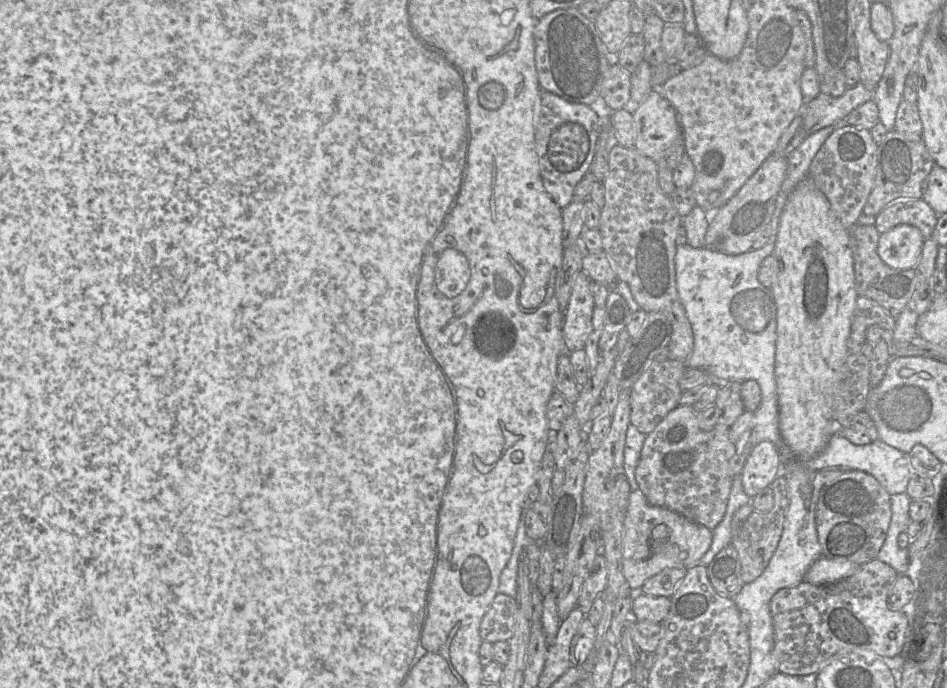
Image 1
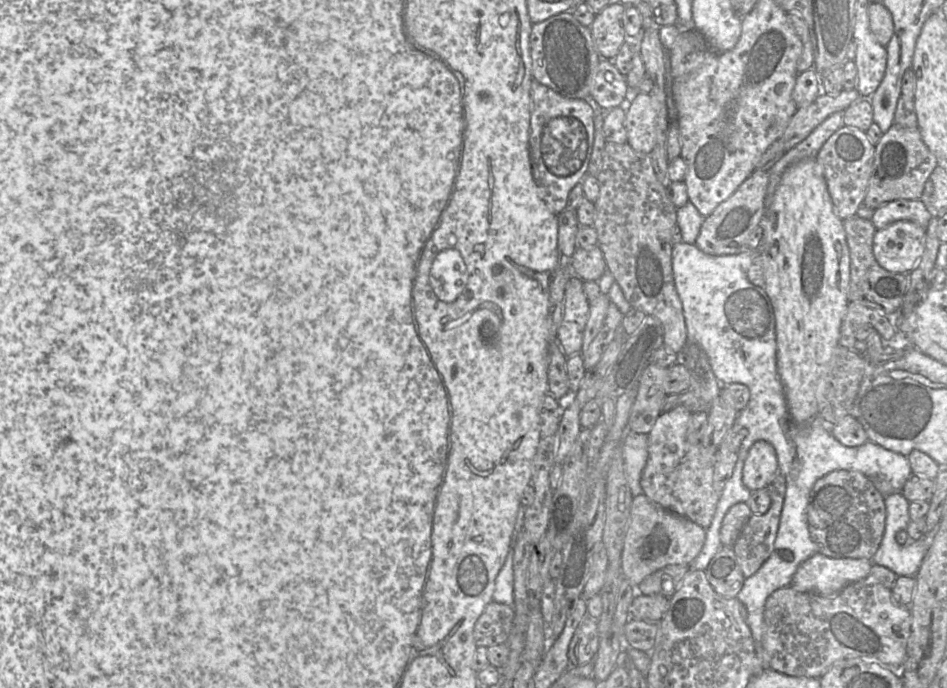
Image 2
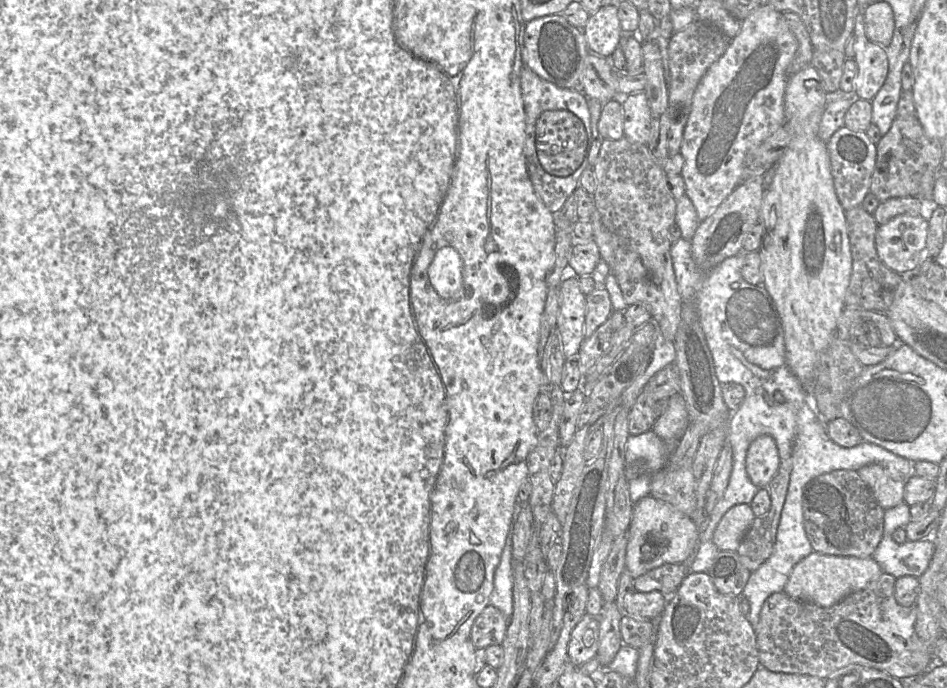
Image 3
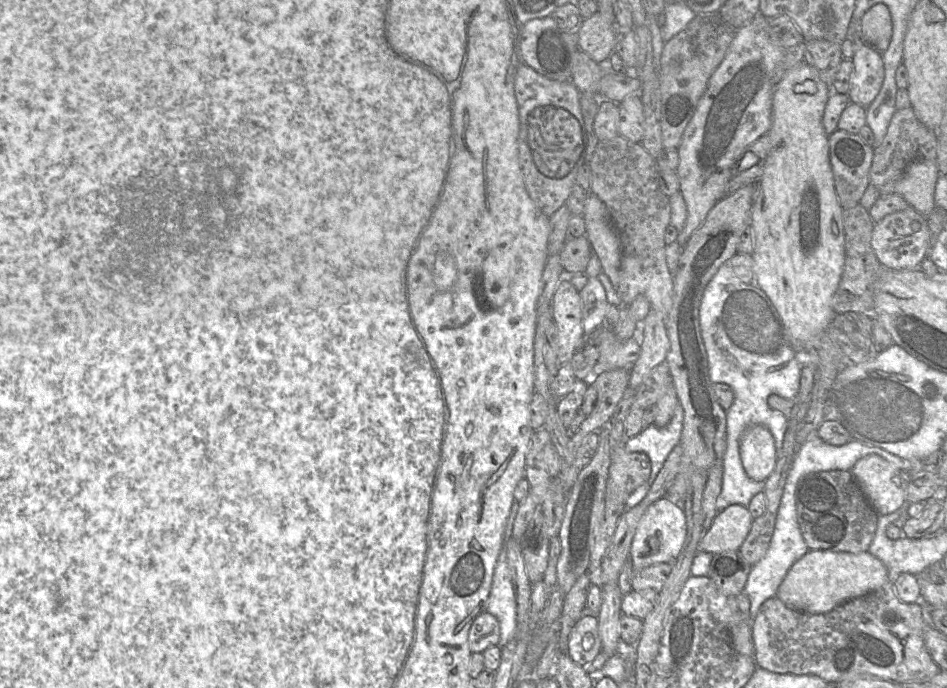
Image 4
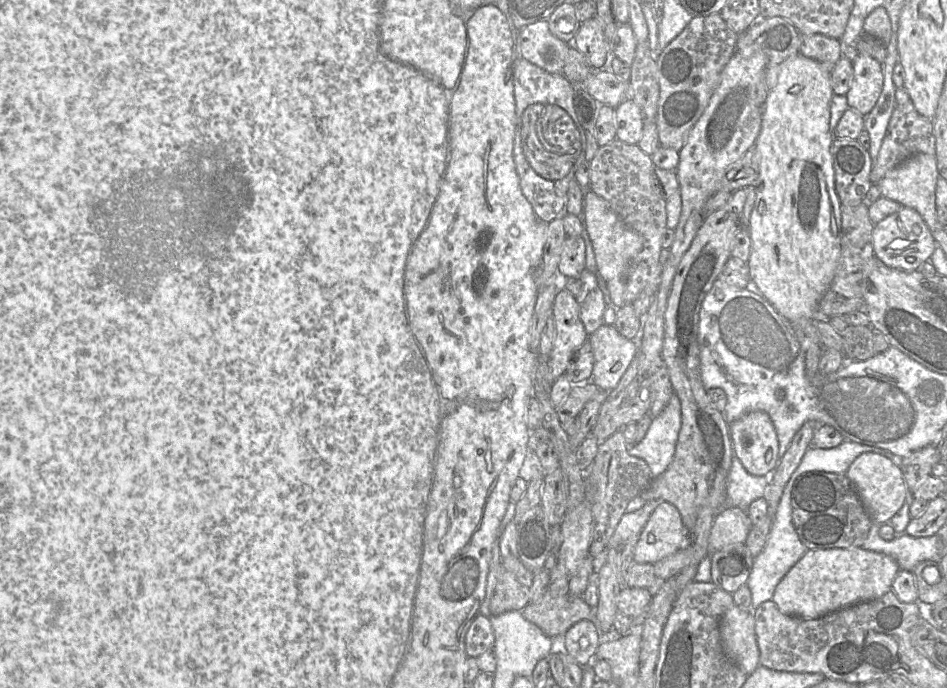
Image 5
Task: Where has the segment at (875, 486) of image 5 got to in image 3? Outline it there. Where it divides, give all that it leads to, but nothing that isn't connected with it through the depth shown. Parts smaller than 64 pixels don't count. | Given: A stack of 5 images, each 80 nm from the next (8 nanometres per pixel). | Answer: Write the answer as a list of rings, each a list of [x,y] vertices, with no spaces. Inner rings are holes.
[[[869,464],[861,467],[857,472],[885,510],[904,502],[906,481],[894,480],[881,465]]]

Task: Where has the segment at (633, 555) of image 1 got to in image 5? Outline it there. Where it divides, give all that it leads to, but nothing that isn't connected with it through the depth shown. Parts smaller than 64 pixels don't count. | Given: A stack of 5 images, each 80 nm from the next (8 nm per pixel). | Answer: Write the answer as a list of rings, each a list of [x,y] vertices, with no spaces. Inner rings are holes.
[[[661,502],[639,534],[634,562],[654,564],[691,544],[692,533],[687,536],[679,510],[669,502]]]

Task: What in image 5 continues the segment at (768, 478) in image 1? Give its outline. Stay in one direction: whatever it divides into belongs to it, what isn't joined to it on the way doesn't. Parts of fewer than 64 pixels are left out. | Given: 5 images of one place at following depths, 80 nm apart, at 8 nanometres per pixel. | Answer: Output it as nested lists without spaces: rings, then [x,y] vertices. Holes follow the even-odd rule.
[[[752,411],[729,424],[733,453],[746,471],[769,476],[779,463],[779,441],[773,422],[762,411]]]

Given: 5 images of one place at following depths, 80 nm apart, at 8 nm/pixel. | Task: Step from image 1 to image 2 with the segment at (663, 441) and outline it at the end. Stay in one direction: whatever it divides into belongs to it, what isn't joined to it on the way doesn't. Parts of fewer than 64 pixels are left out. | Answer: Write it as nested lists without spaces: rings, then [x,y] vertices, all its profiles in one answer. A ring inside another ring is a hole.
[[[683,405],[662,413],[648,433],[648,459],[642,471],[640,484],[645,494],[652,502],[661,507],[698,524],[704,529],[712,522],[720,495],[713,487],[714,465],[717,448],[706,447],[702,443],[692,444],[687,440],[687,429],[691,412]]]

